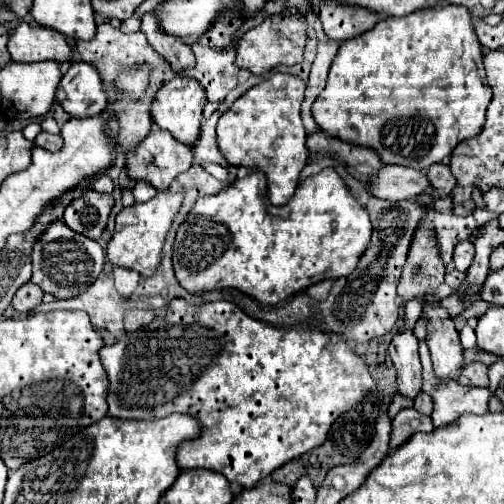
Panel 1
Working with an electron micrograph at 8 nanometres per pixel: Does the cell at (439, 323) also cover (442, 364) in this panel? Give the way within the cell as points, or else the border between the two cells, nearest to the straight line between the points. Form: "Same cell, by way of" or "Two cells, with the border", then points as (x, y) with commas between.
Same cell, by way of (435, 344)

